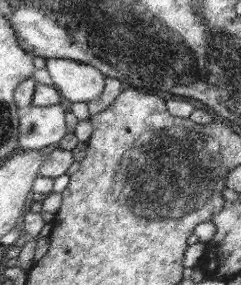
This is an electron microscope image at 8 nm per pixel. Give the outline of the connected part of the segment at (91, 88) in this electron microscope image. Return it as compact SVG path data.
M64 58L49 59L46 62L45 69L52 78L52 86L72 104L89 103L104 91L107 78L95 66Z

